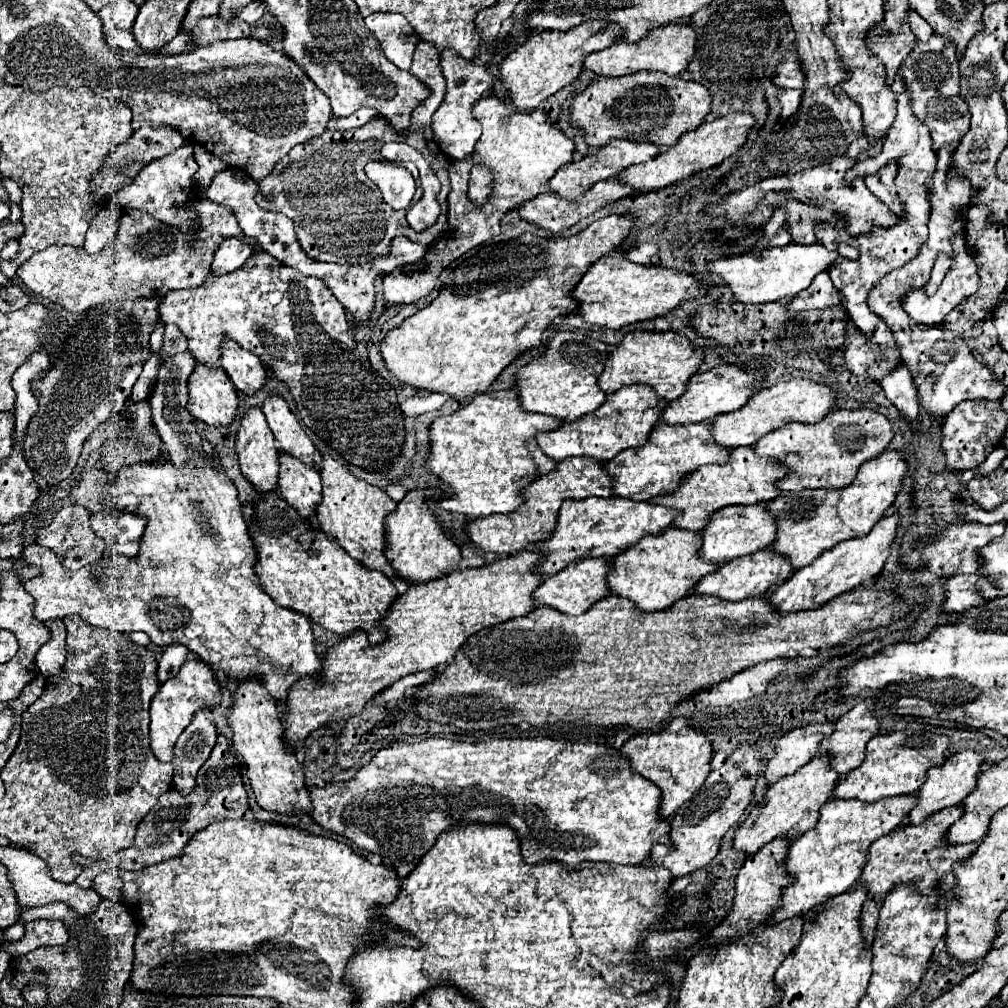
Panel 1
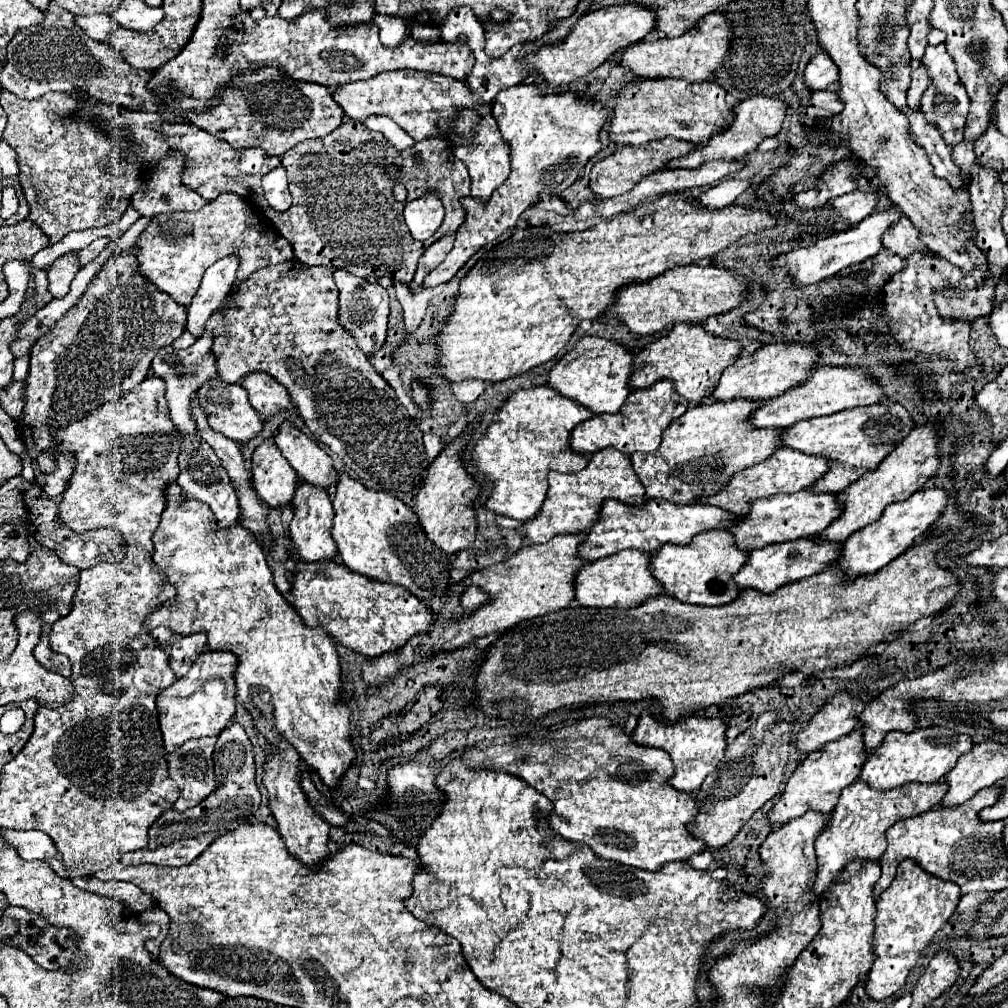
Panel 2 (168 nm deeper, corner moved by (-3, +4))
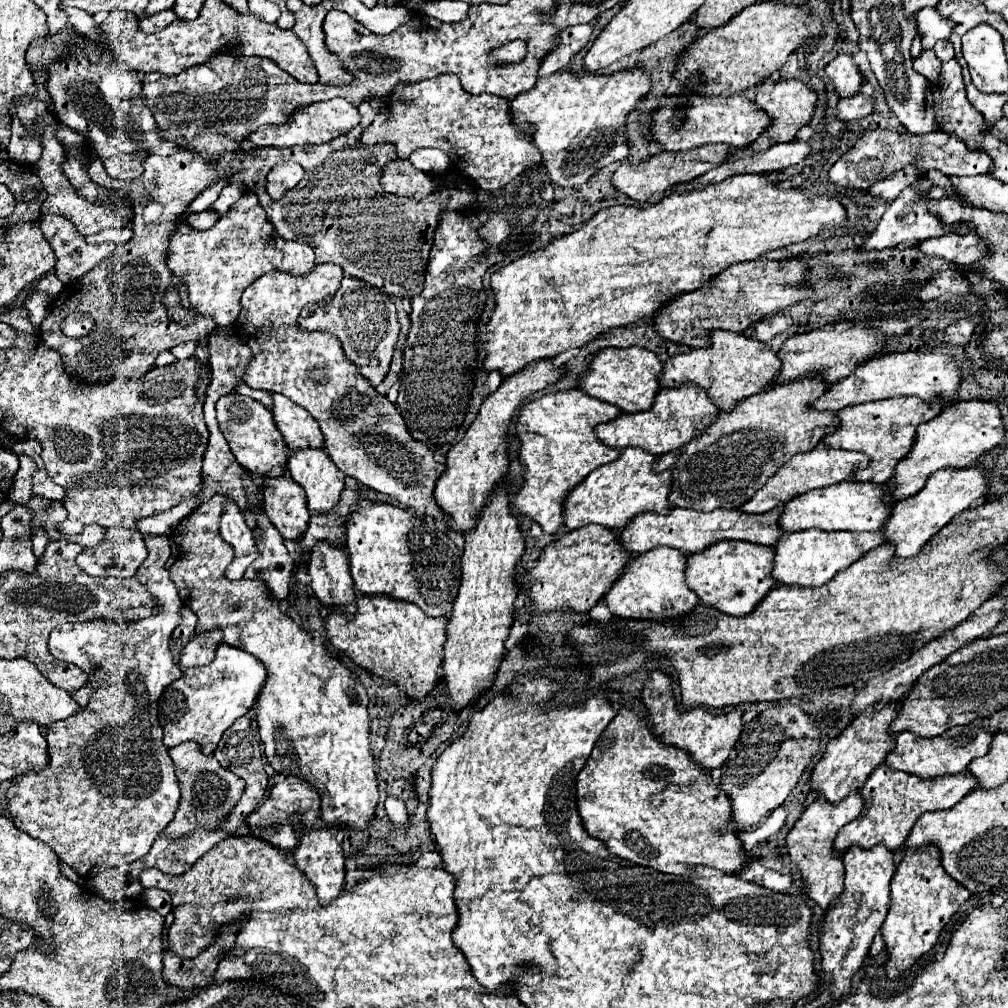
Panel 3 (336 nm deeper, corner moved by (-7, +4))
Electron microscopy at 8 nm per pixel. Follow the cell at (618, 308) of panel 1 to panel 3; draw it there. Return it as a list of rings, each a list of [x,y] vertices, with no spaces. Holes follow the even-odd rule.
[[[759,258],[759,260],[749,260],[749,262],[737,262],[731,264],[729,268],[725,268],[725,272],[719,272],[717,276],[713,276],[711,282],[705,282],[701,288],[693,290],[693,292],[683,292],[679,298],[675,296],[673,300],[669,300],[669,304],[665,304],[655,316],[653,316],[653,330],[677,344],[687,344],[687,346],[707,346],[709,344],[709,332],[713,330],[733,330],[733,332],[741,332],[747,326],[755,324],[757,320],[761,320],[767,314],[775,314],[781,308],[787,308],[791,304],[795,304],[797,300],[805,300],[809,298],[809,294],[805,290],[799,290],[799,284],[805,280],[805,266],[799,260],[767,260],[767,258]]]

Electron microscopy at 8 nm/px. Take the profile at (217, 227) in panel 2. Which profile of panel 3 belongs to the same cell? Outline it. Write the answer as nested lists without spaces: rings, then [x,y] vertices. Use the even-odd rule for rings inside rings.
[[[245,192],[209,232],[193,232],[185,220],[179,222],[177,232],[169,238],[167,266],[187,288],[189,304],[197,314],[215,320],[217,326],[229,326],[239,316],[239,298],[249,284],[271,270],[307,274],[315,266],[315,256],[311,244],[283,240],[267,220],[257,196]]]

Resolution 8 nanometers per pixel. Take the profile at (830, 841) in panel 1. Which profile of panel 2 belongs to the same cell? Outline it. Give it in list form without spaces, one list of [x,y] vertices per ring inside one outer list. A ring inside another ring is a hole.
[[[857,780],[849,788],[845,788],[841,792],[839,804],[831,812],[829,826],[815,840],[815,852],[819,858],[819,874],[817,874],[813,892],[817,896],[823,894],[827,886],[841,874],[843,864],[847,864],[853,858],[879,860],[887,848],[885,832],[903,818],[911,818],[935,808],[941,802],[941,798],[947,794],[947,788],[949,786],[945,780],[931,782],[931,784],[909,782],[893,790],[875,790],[867,782]]]

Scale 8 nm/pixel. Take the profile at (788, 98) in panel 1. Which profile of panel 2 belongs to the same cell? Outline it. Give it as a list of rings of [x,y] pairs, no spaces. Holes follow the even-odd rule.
[[[813,92],[811,106],[805,112],[805,118],[813,120],[825,120],[835,114],[839,114],[843,108],[843,102],[839,100],[837,92]]]

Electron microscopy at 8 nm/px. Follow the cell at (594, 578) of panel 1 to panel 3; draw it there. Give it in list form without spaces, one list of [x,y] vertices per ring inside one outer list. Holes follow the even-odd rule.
[[[659,546],[641,556],[629,560],[621,576],[613,582],[611,590],[605,592],[603,600],[607,602],[611,614],[621,618],[651,618],[651,620],[677,620],[683,614],[691,612],[701,600],[693,594],[685,582],[685,560],[687,554]]]

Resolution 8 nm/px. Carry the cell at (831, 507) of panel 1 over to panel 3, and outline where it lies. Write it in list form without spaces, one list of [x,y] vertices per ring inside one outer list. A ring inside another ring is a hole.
[[[969,400],[949,404],[941,410],[939,416],[935,416],[929,422],[923,422],[917,428],[917,436],[913,440],[909,456],[905,456],[905,460],[897,464],[893,480],[889,480],[893,490],[885,496],[885,500],[893,504],[897,500],[905,500],[917,494],[925,486],[929,476],[941,468],[965,468],[973,464],[985,450],[995,448],[1003,440],[1003,436],[1005,428],[1001,422],[1001,414],[993,402]]]

